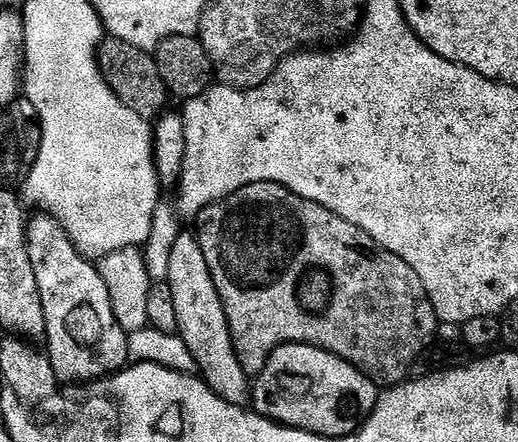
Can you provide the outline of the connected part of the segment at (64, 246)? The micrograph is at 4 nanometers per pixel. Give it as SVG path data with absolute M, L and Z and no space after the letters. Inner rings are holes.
M39 215L28 221L25 233L31 266L35 266L35 282L39 282L39 294L43 298L44 339L49 340L49 361L58 381L100 380L120 372L130 363L129 338L119 322L115 322L107 282L103 282L97 264L82 256L54 216Z

